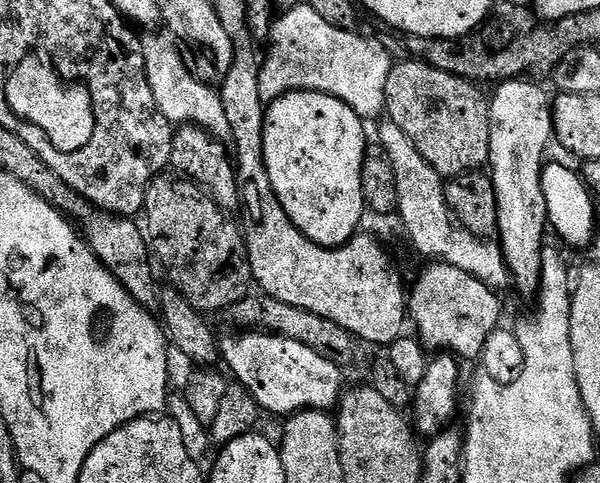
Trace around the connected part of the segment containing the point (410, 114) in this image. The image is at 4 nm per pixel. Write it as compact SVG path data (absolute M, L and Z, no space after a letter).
M407 59L401 64L400 61L393 63L386 82L384 106L391 123L398 125L412 139L414 146L418 146L418 150L436 167L441 176L459 178L469 172L483 169L488 164L492 133L489 97L483 96L479 92L481 89L473 81L446 74L446 70L434 70L434 66L425 64L423 60Z

